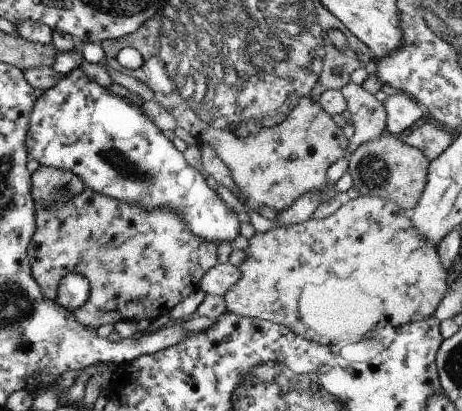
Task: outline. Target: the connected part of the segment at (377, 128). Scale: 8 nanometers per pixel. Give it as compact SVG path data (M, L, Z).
M351 81L338 90L345 100L354 129L344 149L344 155L349 156L358 145L377 138L385 130L386 113L382 102Z

